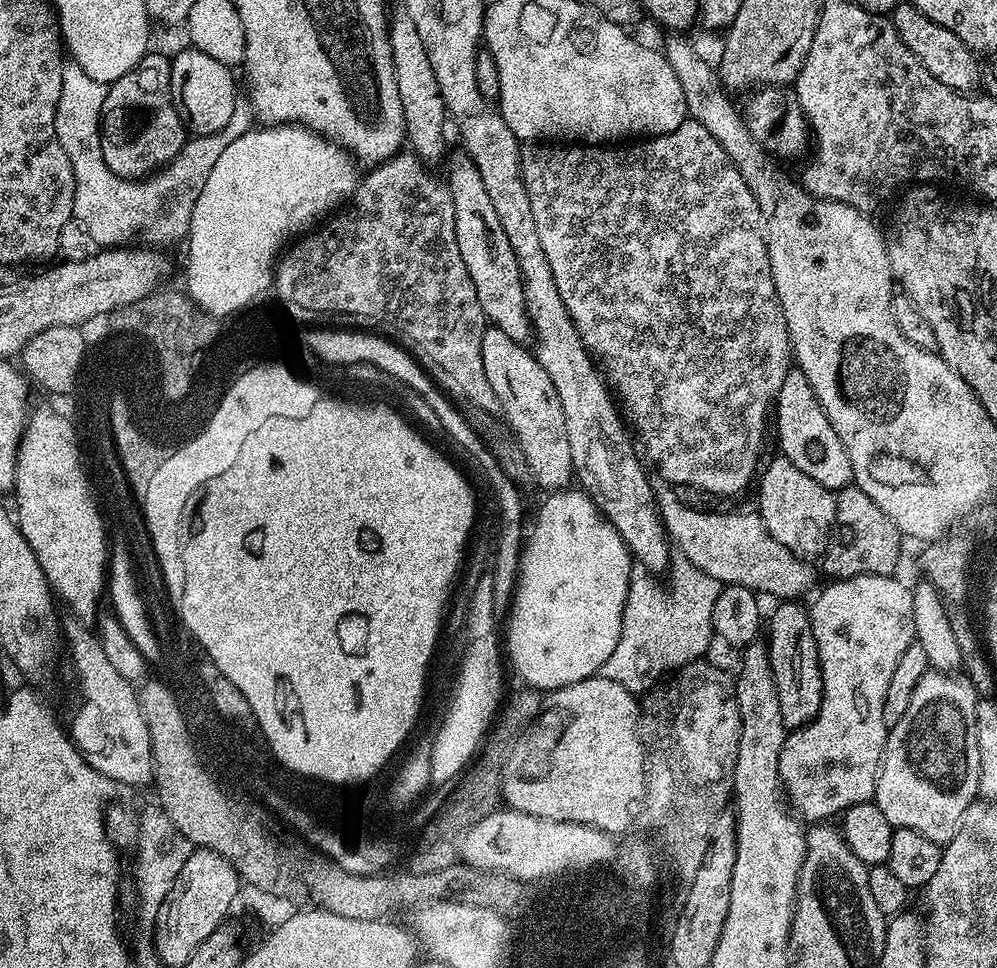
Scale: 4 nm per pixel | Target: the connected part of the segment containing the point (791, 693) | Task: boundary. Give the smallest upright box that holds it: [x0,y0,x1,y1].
[766,602,822,730]

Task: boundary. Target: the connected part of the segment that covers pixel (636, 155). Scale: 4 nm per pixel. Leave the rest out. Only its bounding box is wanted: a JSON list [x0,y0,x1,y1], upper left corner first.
[520,118,794,496]

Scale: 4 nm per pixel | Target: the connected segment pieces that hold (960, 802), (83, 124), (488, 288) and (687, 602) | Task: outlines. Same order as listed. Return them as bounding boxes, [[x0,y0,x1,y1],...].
[[874,670,980,845],[56,62,238,246],[446,150,534,345],[614,555,722,694]]

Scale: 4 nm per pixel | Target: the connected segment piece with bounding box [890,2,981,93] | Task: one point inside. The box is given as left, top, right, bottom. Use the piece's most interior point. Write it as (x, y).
(941, 51)

